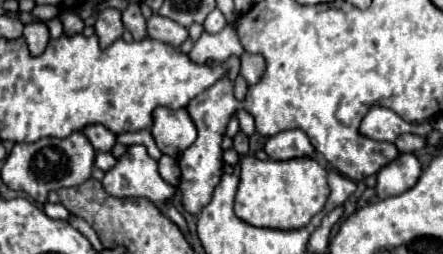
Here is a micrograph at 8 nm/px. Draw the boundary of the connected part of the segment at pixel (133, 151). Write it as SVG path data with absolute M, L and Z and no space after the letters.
M131 145L121 159L105 173L103 187L113 197L145 197L157 207L175 193L157 171L157 161L149 157L145 145Z

